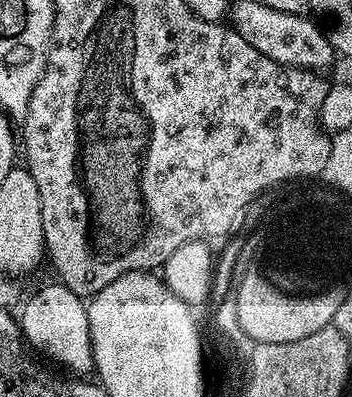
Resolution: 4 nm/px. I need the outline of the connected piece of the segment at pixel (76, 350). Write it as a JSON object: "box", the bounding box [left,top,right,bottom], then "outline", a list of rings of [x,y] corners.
{"box":[17,283,95,375],"outline":[[[61,283],[54,284],[37,290],[28,301],[26,298],[22,302],[23,314],[20,312],[17,320],[23,330],[23,339],[36,354],[44,353],[48,362],[56,361],[67,368],[64,370],[75,375],[90,374],[95,368],[95,360],[89,335],[88,302],[69,291],[69,287]]]}

